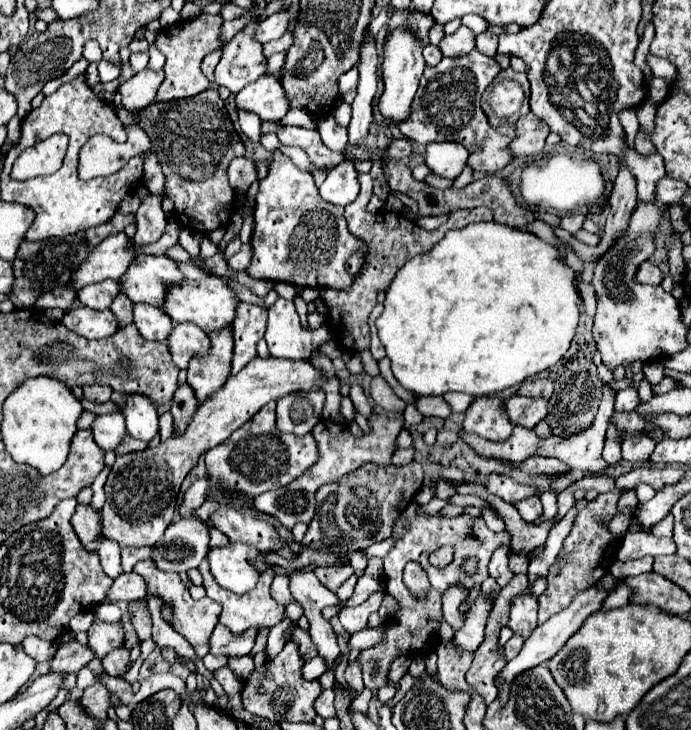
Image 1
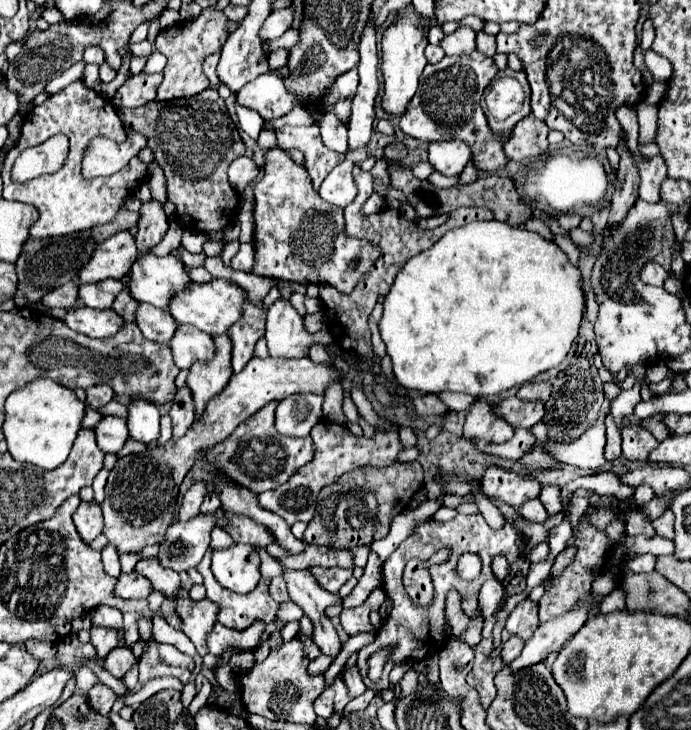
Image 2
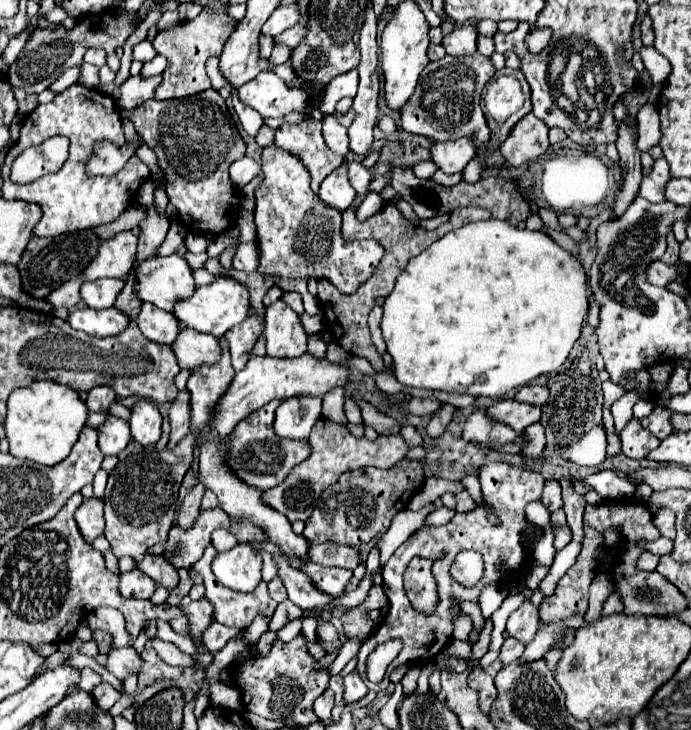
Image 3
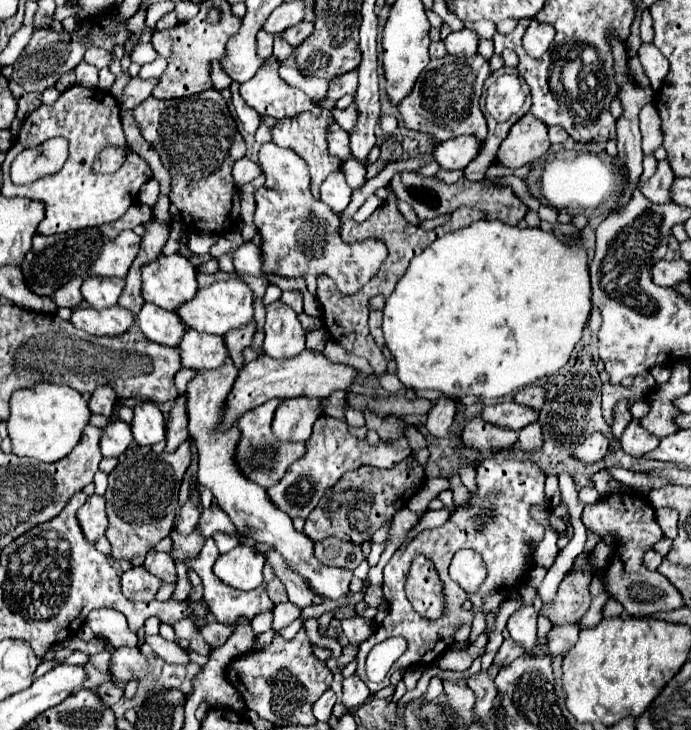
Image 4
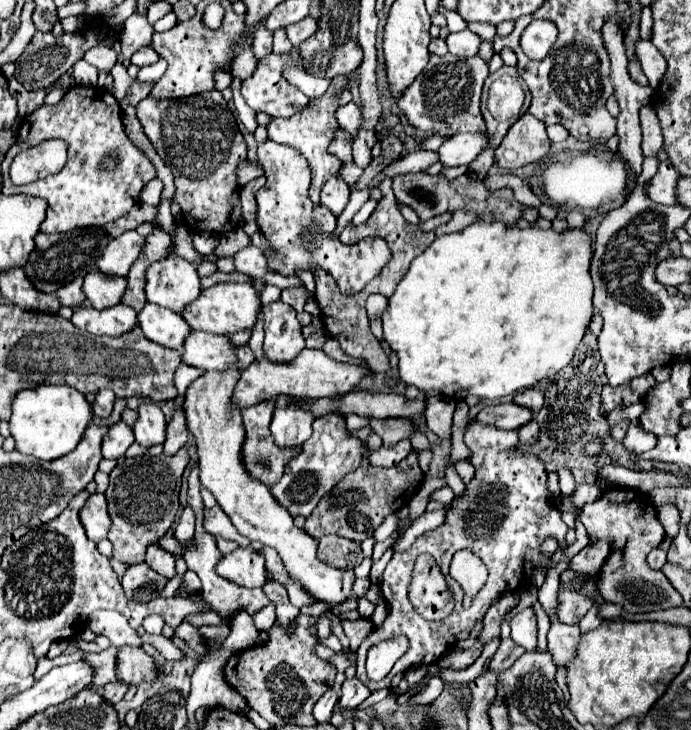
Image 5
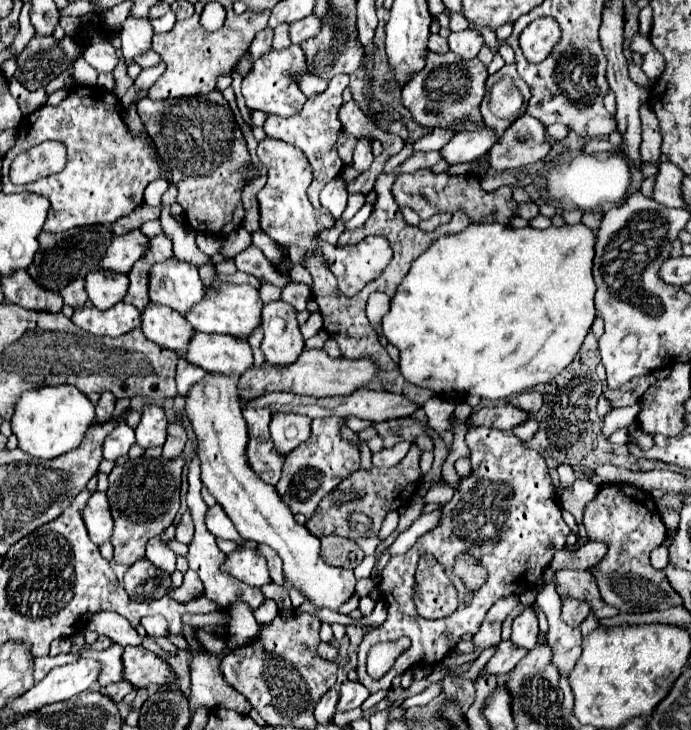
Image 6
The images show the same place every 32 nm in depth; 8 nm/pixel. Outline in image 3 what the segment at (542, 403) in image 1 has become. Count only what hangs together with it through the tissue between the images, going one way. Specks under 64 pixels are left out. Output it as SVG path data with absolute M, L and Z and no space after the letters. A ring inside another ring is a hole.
M502 400L494 406L488 408L488 416L498 420L498 422L504 422L508 426L512 426L516 432L536 424L542 416L542 406L534 406L534 404L524 404L524 402L518 402L518 400Z

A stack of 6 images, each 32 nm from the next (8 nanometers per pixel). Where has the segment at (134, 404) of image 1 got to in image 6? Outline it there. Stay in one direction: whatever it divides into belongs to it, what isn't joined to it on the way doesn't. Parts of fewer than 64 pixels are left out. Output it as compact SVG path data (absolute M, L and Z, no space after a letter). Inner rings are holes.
M144 404L142 406L142 418L140 424L134 428L136 442L142 448L150 446L162 446L166 440L166 416L164 410L156 404Z

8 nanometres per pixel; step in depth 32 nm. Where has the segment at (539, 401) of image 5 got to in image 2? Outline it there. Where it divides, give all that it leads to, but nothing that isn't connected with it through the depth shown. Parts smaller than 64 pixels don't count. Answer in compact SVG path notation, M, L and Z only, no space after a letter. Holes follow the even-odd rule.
M526 382L520 390L518 390L518 398L524 398L524 400L542 400L546 402L550 398L550 392L552 392L552 386L548 382Z

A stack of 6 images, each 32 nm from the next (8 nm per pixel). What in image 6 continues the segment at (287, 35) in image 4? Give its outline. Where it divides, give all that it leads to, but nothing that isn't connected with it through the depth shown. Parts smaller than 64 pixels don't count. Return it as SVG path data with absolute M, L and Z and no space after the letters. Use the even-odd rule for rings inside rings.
M310 14L290 26L290 40L292 44L302 44L304 40L316 36L318 32L320 32L320 18Z

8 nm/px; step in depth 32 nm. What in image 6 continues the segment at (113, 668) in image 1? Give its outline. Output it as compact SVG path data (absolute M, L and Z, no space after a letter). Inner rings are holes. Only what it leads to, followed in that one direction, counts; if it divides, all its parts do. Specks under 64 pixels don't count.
M126 646L122 652L122 664L124 664L124 680L128 680L132 686L138 688L152 684L166 684L174 680L172 668L142 646Z

